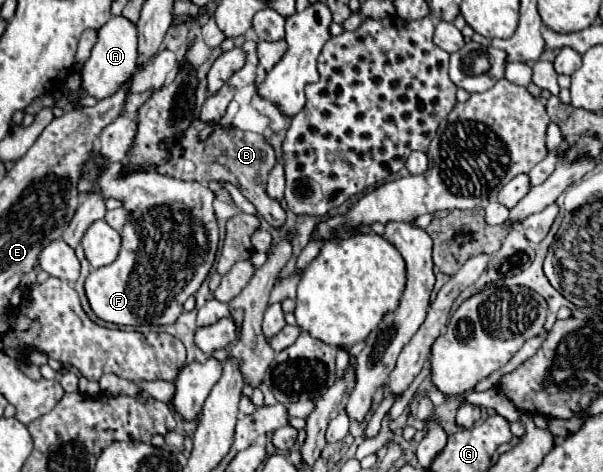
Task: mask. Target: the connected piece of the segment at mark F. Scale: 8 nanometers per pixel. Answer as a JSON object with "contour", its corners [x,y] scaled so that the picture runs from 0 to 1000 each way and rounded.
{"contour":[[[181,343],[164,369],[164,394],[171,398],[174,419],[197,419],[214,449],[214,470],[201,487],[201,534],[197,547],[171,568],[151,572],[141,593],[141,614],[154,661],[184,686],[197,691],[244,691],[244,686],[287,686],[303,661],[303,640],[320,627],[337,593],[343,589],[360,530],[363,483],[353,458],[353,419],[357,411],[330,386],[303,386],[260,364],[227,360],[204,369],[207,347]]]}

